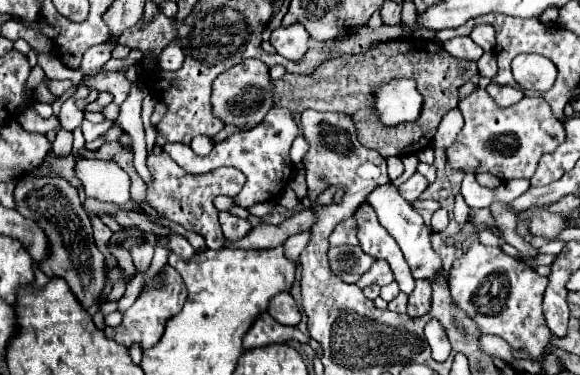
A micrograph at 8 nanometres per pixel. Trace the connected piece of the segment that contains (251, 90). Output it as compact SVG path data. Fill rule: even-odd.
M246 59L218 75L212 85L212 107L214 115L220 117L226 125L238 125L246 129L258 125L272 107L272 83L268 77L268 65L258 59Z

